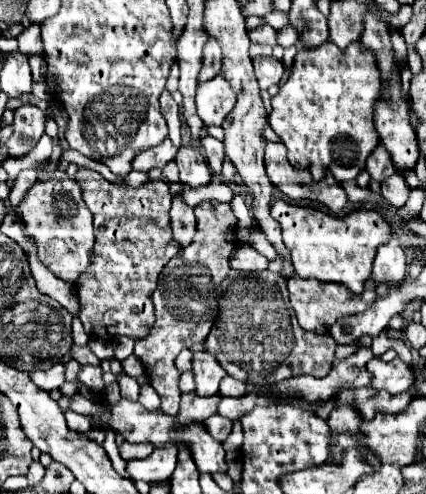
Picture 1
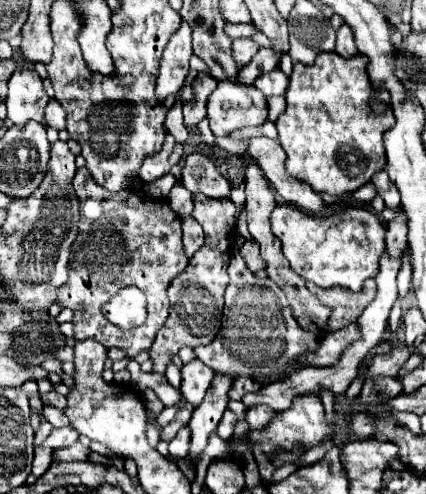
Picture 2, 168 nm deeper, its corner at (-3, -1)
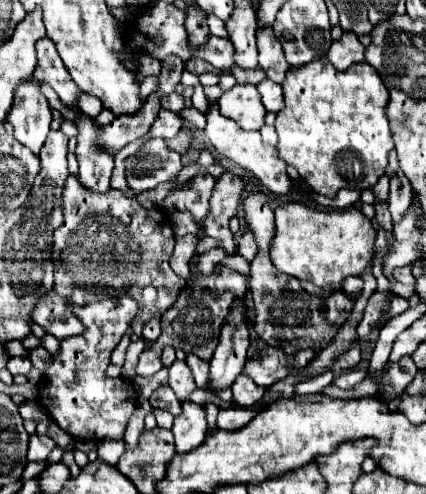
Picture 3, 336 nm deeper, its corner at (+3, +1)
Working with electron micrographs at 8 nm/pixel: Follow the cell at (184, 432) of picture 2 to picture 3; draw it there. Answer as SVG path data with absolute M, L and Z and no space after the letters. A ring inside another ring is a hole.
M190 400L182 402L182 414L174 418L172 434L174 434L174 444L176 452L192 452L198 448L198 444L204 442L206 438L206 412L202 404L194 404Z

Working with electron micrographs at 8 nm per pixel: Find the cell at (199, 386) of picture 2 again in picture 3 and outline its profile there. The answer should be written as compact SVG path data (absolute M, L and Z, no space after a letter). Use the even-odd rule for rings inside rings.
M176 360L168 370L170 370L170 380L168 380L170 388L176 392L180 402L188 400L188 396L196 390L196 382L194 382L194 376L192 376L188 364Z

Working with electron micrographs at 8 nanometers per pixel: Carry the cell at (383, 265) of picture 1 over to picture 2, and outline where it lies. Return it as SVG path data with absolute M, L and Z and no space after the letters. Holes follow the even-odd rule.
M400 210L400 214L388 222L388 230L386 230L386 252L396 258L400 256L400 252L404 250L404 246L408 244L408 218L404 218L404 210Z

